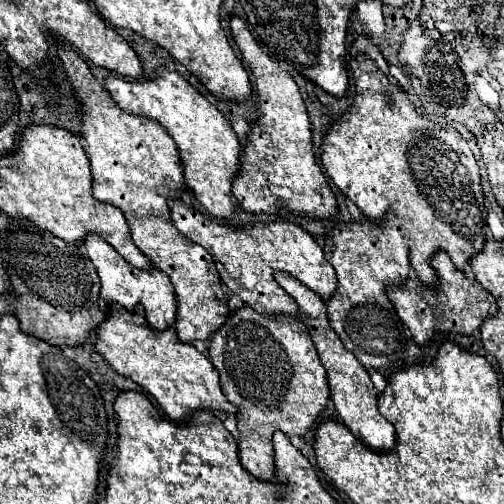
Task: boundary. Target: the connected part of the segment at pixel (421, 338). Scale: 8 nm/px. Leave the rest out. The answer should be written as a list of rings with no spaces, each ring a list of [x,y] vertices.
[[[439,250],[437,254],[433,254],[431,266],[437,272],[437,284],[433,288],[421,284],[421,280],[417,280],[417,276],[411,276],[409,280],[405,280],[405,284],[389,286],[385,290],[389,294],[391,304],[395,306],[397,314],[399,314],[399,318],[407,324],[407,328],[411,330],[411,334],[419,346],[429,344],[429,340],[435,334],[449,334],[449,332],[473,334],[477,328],[481,328],[485,318],[489,318],[497,312],[495,298],[485,288],[481,288],[477,282],[469,280],[469,276],[451,262],[447,252]]]

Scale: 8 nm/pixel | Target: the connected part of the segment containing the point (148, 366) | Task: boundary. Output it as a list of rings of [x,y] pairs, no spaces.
[[[109,304],[107,318],[97,328],[95,350],[107,362],[113,362],[115,372],[145,388],[171,420],[185,420],[193,410],[237,412],[237,408],[221,392],[219,374],[211,360],[193,344],[181,342],[175,328],[167,328],[163,332],[151,328],[141,306],[135,308],[135,312],[127,312],[119,304]]]

